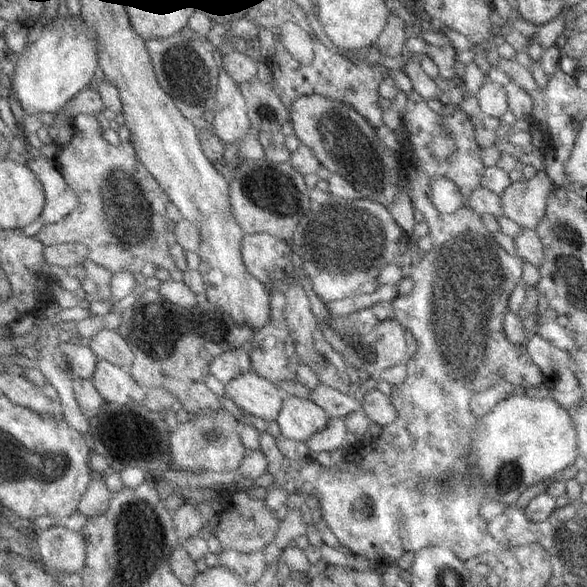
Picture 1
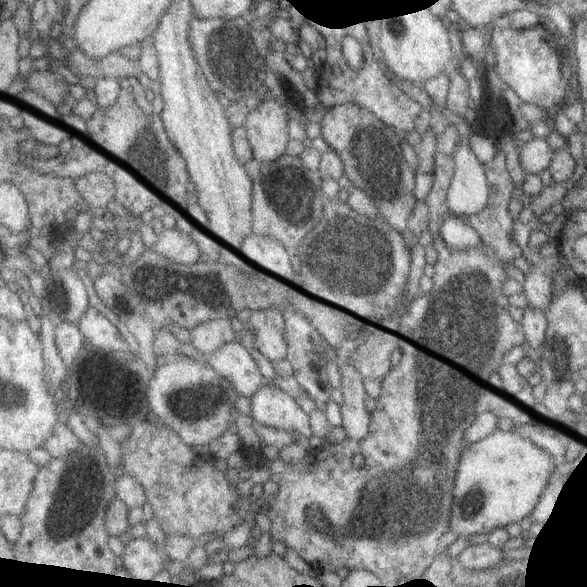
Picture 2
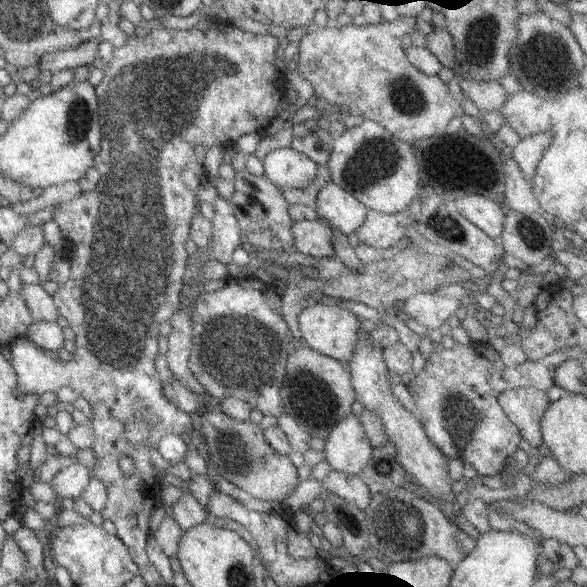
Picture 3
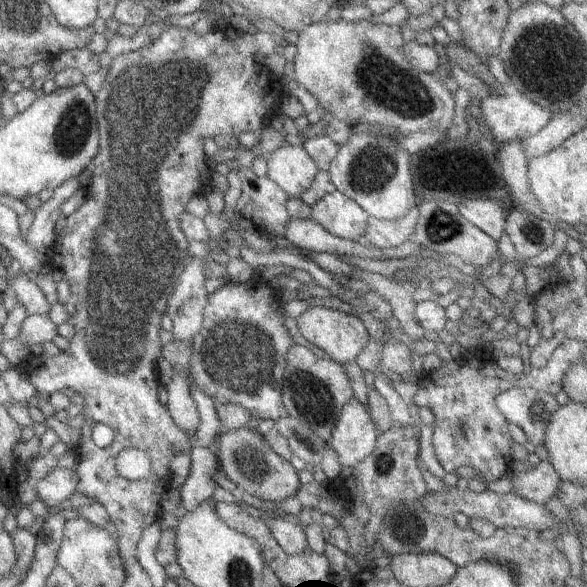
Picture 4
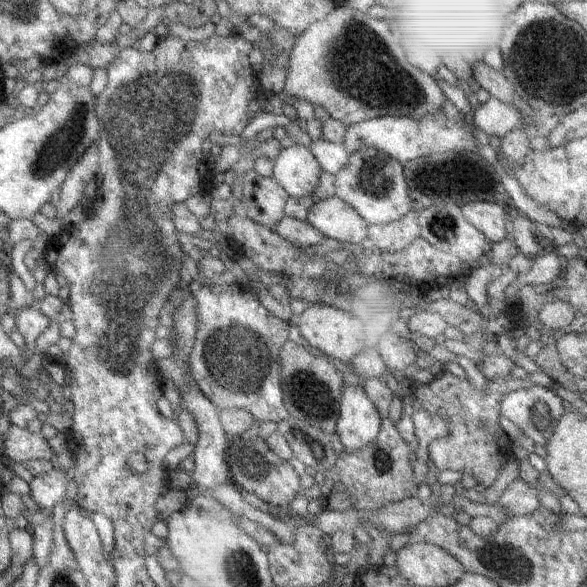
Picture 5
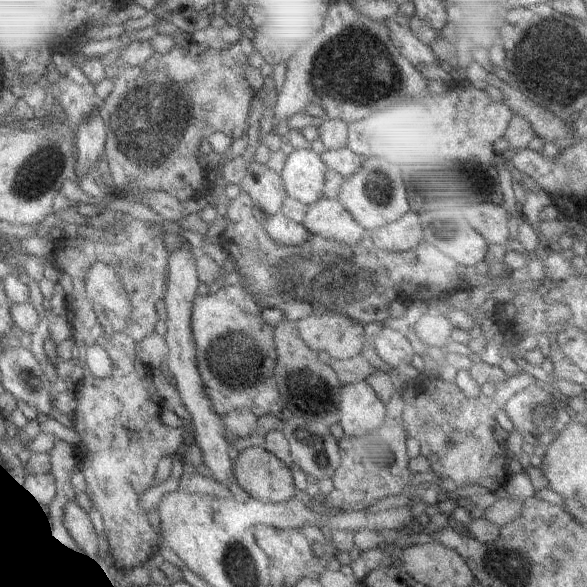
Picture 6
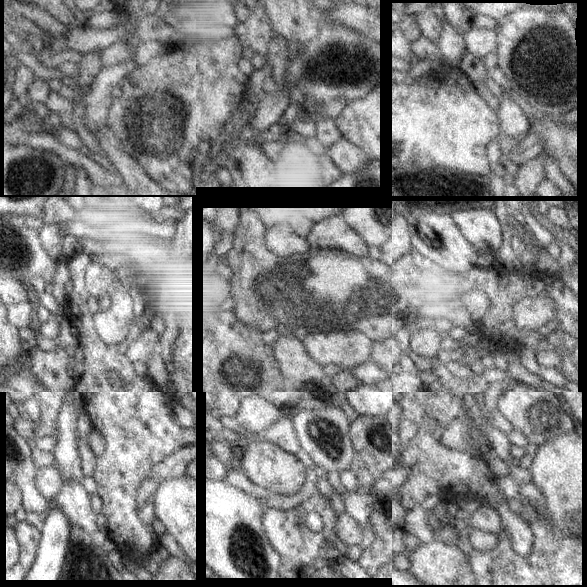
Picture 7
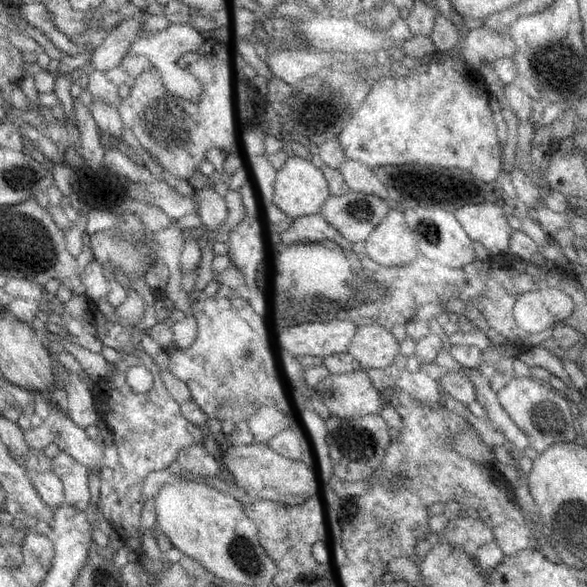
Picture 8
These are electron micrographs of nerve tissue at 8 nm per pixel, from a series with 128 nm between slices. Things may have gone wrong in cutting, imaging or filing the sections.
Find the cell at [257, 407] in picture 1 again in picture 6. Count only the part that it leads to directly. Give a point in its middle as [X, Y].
[326, 218]

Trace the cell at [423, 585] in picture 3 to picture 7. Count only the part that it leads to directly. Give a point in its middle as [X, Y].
[443, 566]

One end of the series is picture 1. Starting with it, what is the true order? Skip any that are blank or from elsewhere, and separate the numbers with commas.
1, 2, 3, 4, 5, 6, 7, 8

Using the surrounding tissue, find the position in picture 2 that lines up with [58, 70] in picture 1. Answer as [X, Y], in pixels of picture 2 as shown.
[114, 29]

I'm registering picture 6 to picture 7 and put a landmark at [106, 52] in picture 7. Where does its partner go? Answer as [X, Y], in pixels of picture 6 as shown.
[103, 53]

